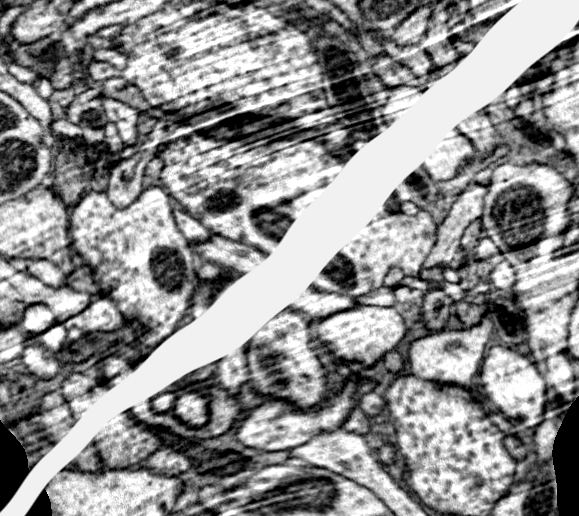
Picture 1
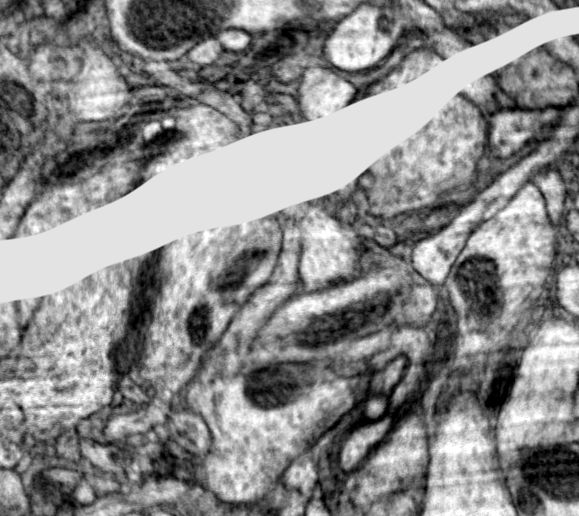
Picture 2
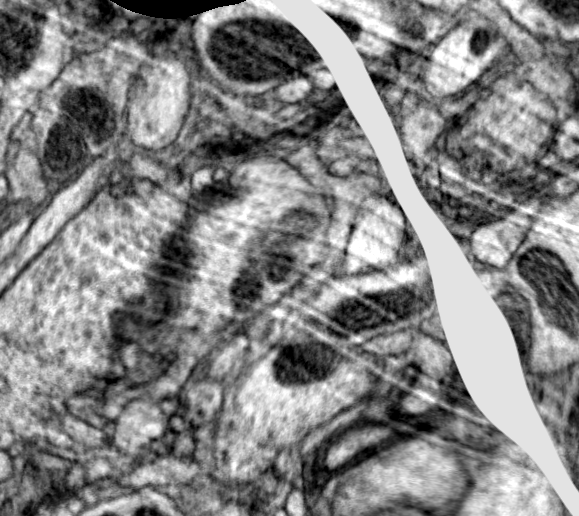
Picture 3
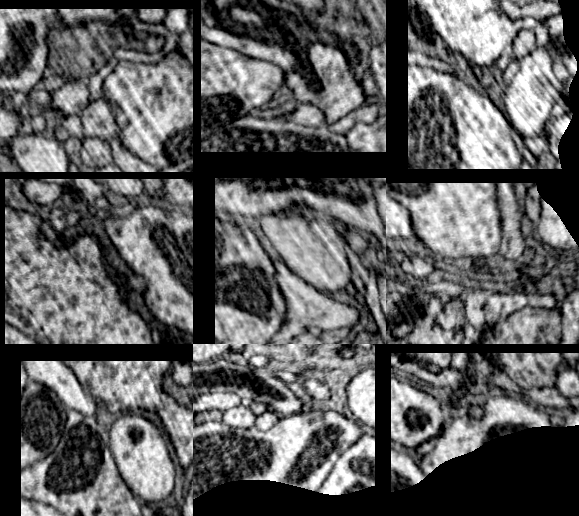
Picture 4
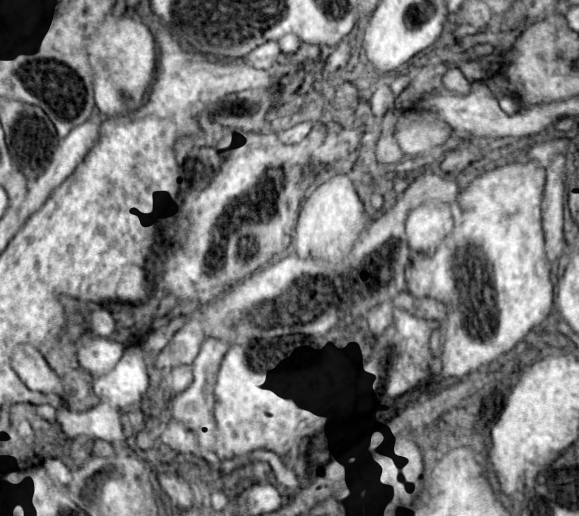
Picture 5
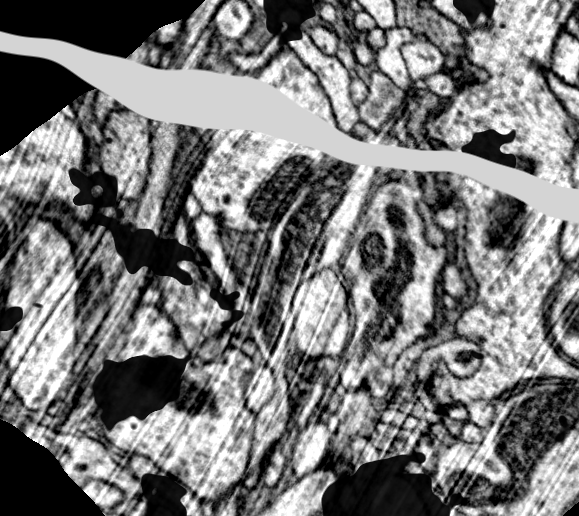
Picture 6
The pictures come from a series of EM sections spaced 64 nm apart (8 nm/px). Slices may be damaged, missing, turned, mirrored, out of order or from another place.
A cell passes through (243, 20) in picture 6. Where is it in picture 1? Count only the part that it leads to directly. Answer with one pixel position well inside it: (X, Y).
(37, 320)

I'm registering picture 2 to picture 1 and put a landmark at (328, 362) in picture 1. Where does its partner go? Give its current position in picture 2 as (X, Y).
(351, 277)

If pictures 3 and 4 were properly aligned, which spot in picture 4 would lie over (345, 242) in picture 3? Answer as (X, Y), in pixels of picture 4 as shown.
(274, 253)

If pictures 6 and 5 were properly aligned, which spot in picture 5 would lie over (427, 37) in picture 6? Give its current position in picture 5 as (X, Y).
(77, 367)

